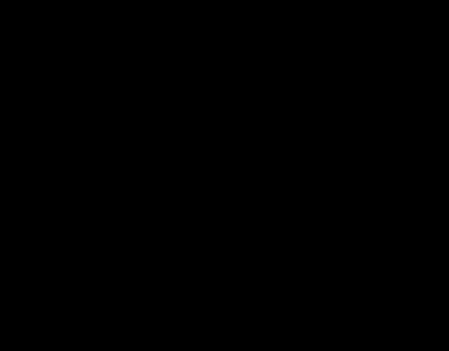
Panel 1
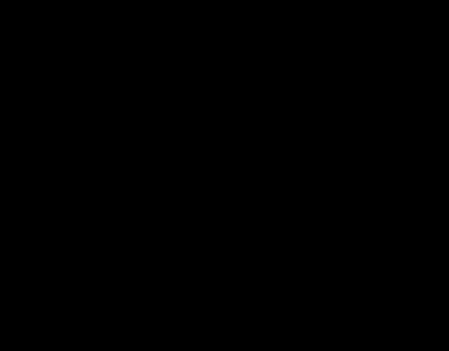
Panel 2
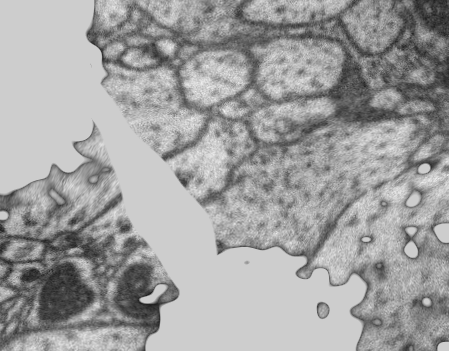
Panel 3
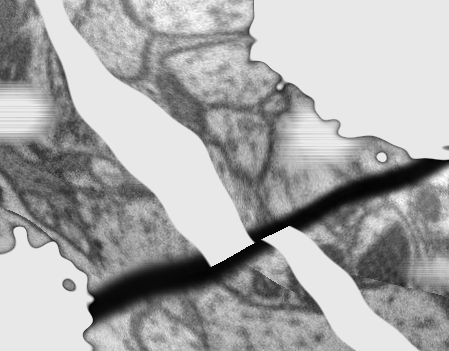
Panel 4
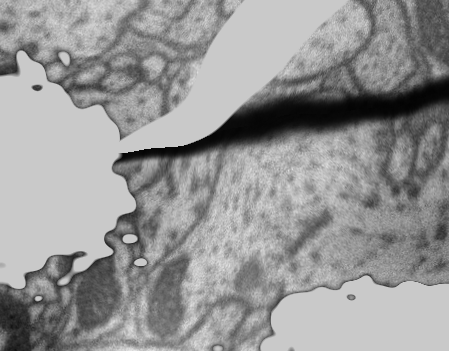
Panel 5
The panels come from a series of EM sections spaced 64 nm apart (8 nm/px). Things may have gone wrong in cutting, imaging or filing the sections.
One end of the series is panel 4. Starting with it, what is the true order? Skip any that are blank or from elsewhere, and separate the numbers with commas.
4, 3, 5

